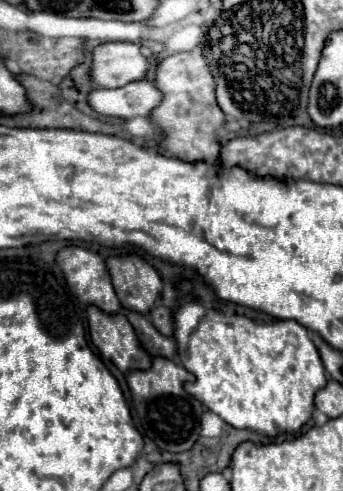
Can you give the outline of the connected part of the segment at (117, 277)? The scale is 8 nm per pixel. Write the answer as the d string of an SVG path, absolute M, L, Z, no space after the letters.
M138 254L108 256L106 266L122 306L148 314L162 294L158 272Z

